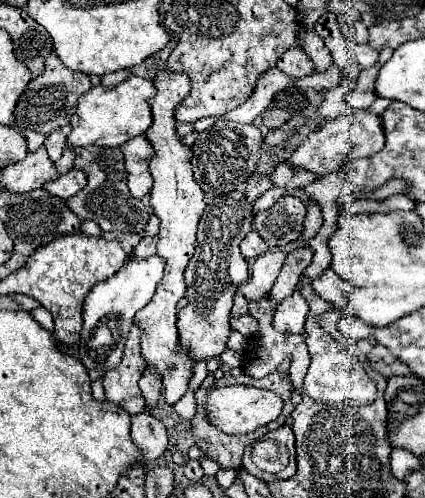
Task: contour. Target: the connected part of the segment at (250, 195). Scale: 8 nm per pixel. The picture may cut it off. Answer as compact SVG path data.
M253 176L245 184L245 200L253 202L269 190L269 176L261 176L261 180L253 180Z

